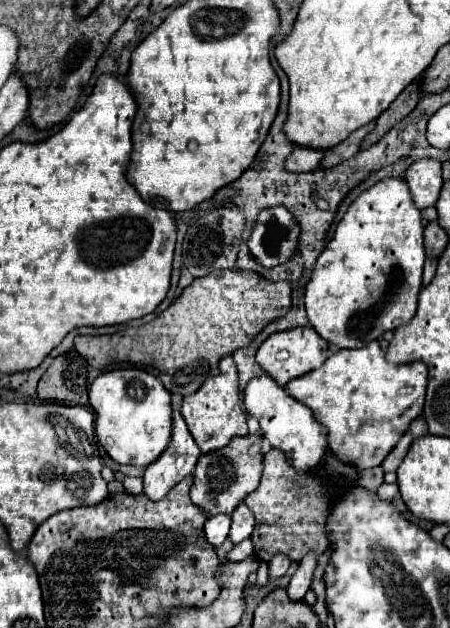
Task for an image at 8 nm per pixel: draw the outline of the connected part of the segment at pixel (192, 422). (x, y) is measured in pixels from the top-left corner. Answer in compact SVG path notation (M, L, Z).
M232 356L220 360L220 366L222 366L222 372L214 378L208 378L198 388L196 394L186 396L182 402L182 408L180 408L180 412L188 424L188 430L194 436L196 444L200 446L202 454L224 448L232 438L248 434L248 424L246 424L248 416L246 416L242 402L240 402L238 372L236 372L236 364L234 364Z

